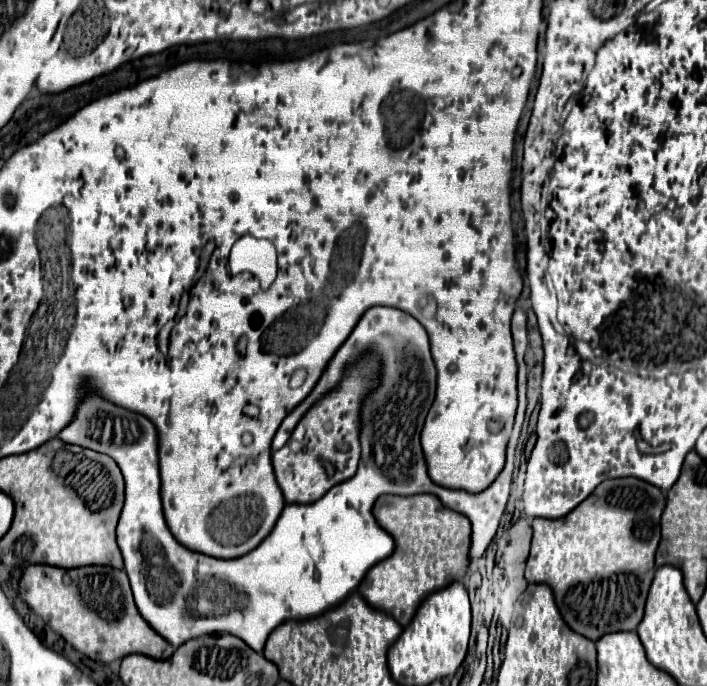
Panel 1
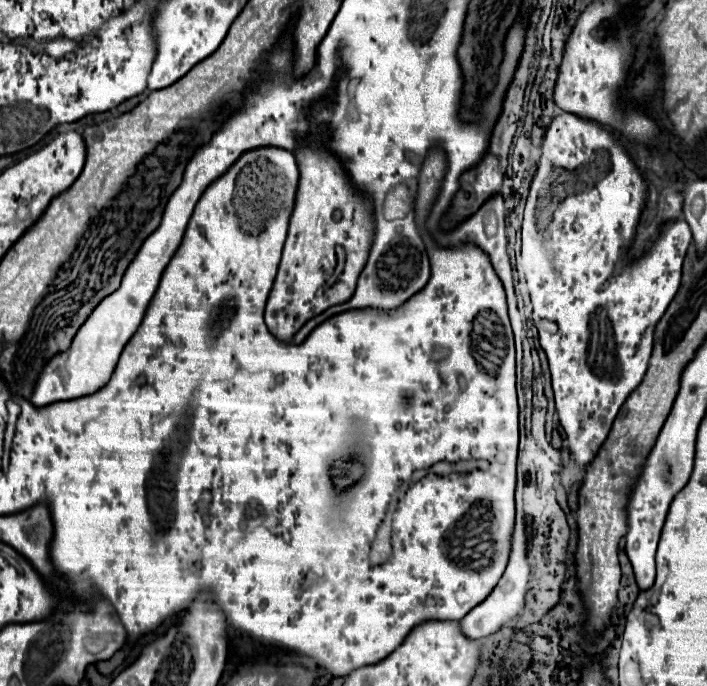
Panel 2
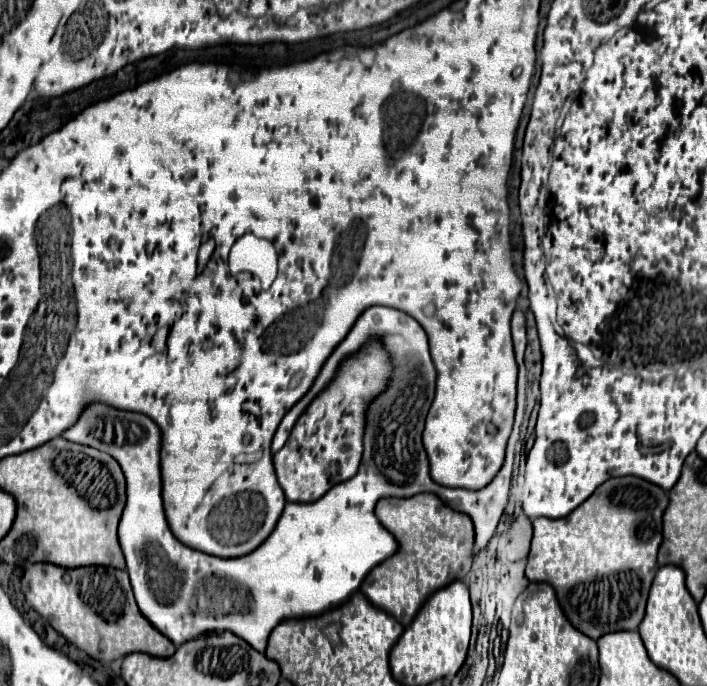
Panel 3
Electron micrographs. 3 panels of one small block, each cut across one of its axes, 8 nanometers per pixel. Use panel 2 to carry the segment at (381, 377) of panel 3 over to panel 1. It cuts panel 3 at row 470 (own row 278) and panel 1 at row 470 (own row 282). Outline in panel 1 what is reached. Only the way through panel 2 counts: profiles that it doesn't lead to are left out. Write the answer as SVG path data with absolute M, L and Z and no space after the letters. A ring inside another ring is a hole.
M364 356L362 362L344 376L340 386L326 398L316 402L296 426L292 438L304 444L302 452L292 452L288 446L272 452L276 482L288 504L310 504L320 500L334 484L340 484L356 474L360 460L360 404L362 398L376 386L380 362L374 356Z

